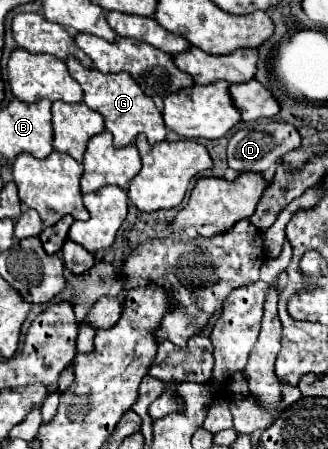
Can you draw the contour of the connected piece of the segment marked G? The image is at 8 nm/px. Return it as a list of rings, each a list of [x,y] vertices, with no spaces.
[[[76,58],[66,60],[70,76],[82,86],[84,90],[84,104],[104,116],[106,130],[114,136],[114,146],[124,148],[136,140],[138,134],[144,134],[148,138],[148,144],[158,144],[166,138],[166,126],[162,120],[162,112],[156,108],[154,100],[148,98],[140,86],[132,80],[130,74],[102,74],[98,70],[84,68]]]

